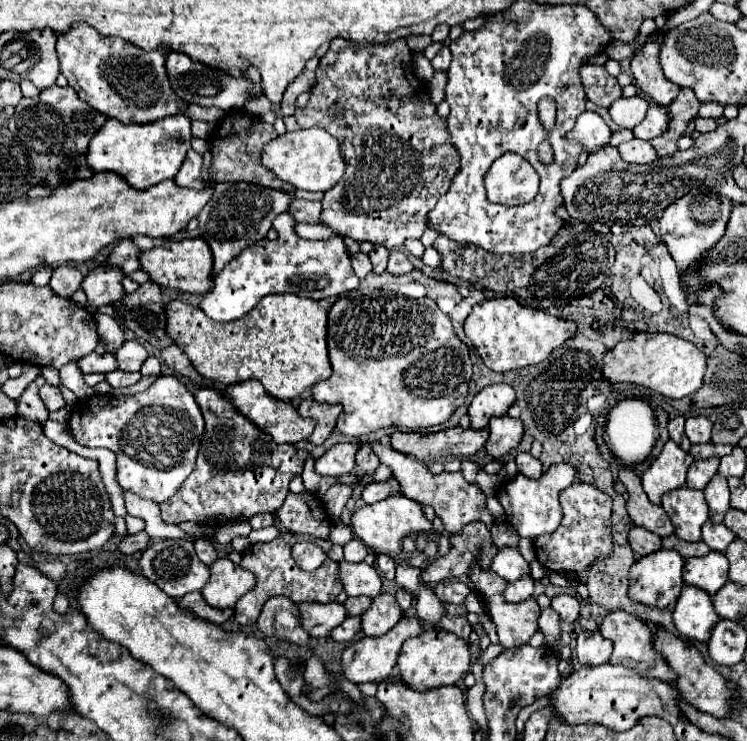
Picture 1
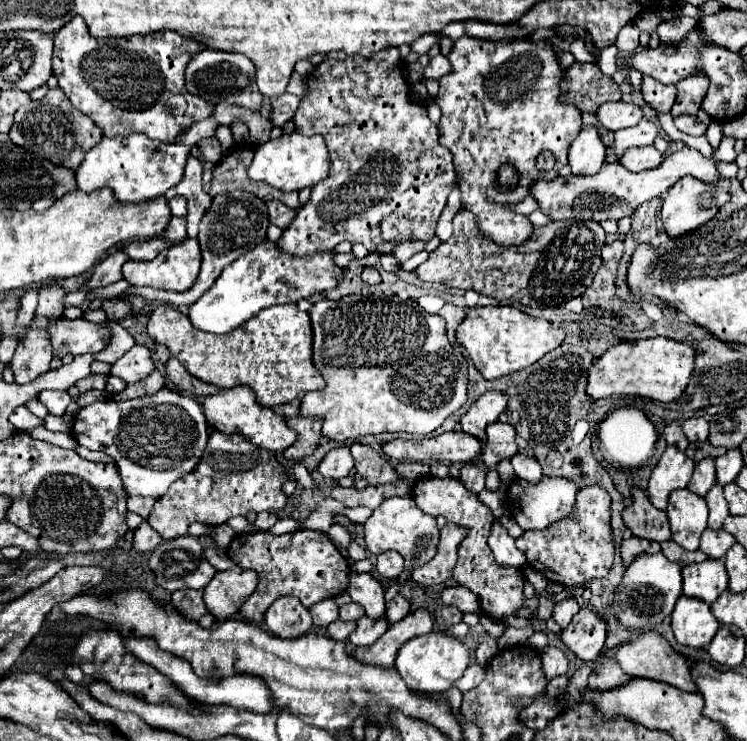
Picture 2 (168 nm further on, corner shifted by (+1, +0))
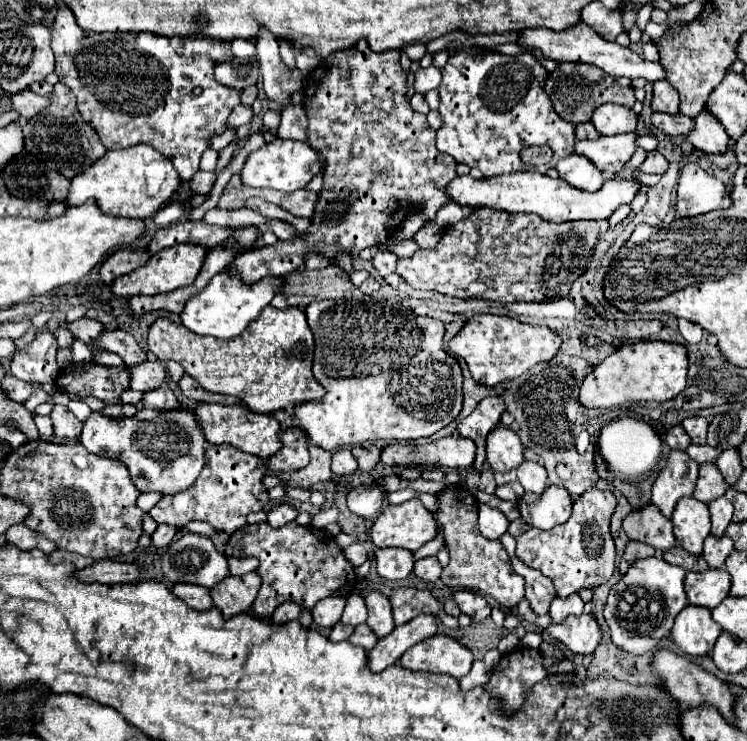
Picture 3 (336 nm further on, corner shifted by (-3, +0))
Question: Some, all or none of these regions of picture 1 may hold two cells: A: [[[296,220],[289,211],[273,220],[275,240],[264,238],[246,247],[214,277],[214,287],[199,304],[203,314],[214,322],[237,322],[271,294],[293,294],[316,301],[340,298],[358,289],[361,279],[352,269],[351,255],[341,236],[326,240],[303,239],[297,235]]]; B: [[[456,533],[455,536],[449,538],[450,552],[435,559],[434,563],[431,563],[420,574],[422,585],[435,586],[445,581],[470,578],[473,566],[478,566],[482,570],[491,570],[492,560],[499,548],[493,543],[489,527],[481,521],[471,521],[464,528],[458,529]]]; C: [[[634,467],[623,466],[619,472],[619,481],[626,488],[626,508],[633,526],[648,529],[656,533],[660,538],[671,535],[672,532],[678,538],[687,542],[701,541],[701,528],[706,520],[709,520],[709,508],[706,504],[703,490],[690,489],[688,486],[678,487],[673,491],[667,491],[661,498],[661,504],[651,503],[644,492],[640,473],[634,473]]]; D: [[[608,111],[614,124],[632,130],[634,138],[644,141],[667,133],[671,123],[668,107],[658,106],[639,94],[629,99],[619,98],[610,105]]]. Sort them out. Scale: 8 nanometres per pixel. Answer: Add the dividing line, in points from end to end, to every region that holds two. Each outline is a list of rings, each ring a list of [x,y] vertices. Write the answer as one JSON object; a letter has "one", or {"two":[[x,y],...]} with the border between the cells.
{"A":"one","B":"one","C":{"two":[[661,504],[663,511],[671,521],[673,531]]},"D":{"two":[[651,102],[642,120],[631,129]]}}

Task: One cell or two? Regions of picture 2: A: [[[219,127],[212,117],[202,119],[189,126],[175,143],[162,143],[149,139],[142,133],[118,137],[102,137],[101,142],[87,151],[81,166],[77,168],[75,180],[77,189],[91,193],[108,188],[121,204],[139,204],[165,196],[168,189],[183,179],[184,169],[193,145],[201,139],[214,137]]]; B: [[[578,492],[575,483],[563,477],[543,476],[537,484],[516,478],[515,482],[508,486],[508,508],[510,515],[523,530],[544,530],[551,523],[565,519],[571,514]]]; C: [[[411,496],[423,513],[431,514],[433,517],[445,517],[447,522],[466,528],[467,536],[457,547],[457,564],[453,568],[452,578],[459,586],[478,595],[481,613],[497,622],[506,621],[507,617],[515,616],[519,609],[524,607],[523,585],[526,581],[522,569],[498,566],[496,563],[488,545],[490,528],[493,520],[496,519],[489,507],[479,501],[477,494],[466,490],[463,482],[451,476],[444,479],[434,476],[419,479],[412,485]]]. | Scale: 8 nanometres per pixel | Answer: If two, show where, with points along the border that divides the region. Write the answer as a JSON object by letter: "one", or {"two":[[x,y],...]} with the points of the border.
{"A":"one","B":"one","C":"one"}

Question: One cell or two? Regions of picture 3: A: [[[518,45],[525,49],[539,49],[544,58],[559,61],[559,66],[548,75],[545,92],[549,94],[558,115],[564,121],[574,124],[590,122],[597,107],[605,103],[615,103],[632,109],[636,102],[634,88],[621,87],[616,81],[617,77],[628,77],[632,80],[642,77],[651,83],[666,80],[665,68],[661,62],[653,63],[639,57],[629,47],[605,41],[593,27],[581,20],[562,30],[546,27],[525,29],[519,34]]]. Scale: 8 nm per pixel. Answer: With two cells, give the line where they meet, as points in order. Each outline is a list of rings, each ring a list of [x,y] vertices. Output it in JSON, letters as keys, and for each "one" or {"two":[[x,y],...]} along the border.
{"A":{"two":[[559,62],[587,62],[598,66],[615,78]]}}

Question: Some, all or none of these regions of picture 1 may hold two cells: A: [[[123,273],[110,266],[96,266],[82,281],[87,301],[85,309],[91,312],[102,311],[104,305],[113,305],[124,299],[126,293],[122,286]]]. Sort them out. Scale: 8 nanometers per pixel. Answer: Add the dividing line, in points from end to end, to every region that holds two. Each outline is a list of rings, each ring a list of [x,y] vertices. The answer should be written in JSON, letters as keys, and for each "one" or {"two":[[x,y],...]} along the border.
{"A":"one"}

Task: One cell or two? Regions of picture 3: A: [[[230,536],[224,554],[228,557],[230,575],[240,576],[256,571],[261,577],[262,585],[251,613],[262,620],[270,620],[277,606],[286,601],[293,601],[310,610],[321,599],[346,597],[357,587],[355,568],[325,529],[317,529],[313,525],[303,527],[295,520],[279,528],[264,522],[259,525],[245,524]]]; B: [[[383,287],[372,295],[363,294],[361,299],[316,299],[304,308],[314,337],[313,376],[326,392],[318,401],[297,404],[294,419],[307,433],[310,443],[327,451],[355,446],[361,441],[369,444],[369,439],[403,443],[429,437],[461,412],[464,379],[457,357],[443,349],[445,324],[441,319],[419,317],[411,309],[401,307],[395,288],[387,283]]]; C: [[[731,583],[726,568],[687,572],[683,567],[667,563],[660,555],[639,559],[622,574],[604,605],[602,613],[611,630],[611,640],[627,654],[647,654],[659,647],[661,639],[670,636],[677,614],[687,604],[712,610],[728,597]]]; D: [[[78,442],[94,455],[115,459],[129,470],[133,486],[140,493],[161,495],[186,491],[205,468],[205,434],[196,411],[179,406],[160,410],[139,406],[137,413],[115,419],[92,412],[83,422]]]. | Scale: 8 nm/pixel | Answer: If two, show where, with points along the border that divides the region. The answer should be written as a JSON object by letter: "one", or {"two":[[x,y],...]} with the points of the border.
{"A":{"two":[[228,557],[253,556],[257,560],[256,570]]},"B":"one","C":{"two":[[688,572],[683,579],[683,588],[688,603]]},"D":"one"}

